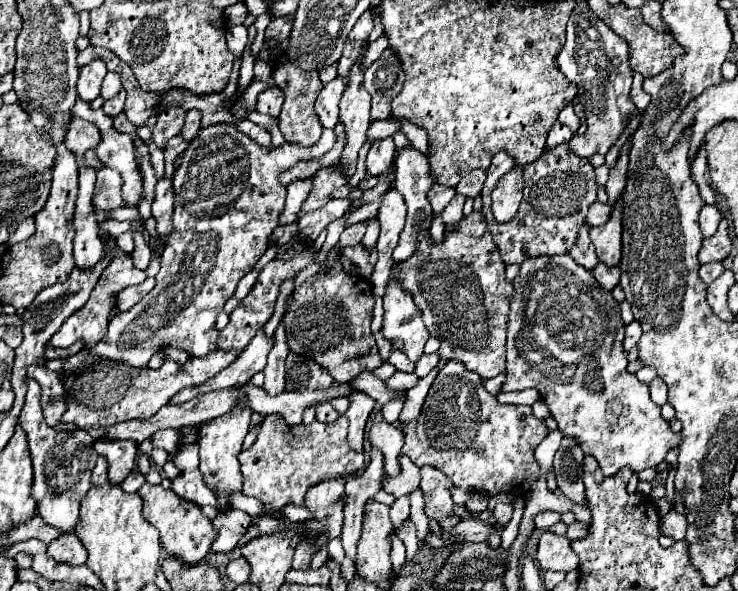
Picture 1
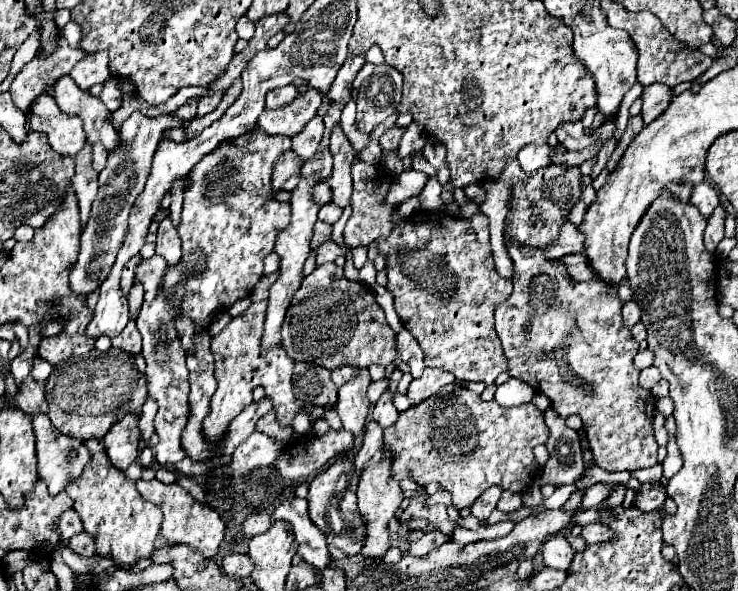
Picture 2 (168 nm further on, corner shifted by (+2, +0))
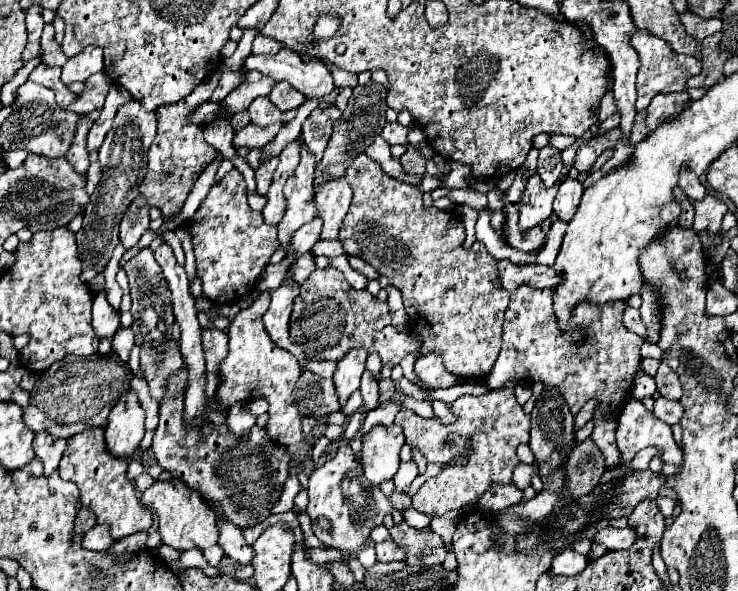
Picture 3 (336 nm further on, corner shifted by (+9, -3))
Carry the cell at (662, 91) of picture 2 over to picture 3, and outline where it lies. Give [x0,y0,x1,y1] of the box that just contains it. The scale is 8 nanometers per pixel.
[647,92,689,130]

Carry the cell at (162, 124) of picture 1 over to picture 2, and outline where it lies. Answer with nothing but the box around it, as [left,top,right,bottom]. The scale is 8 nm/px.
[174,97,200,119]

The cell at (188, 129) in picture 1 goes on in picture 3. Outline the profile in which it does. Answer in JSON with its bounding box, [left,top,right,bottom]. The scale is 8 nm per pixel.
[211,68,243,102]

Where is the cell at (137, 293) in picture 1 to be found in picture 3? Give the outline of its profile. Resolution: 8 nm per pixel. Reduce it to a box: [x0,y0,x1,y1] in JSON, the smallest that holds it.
[113,328,133,362]

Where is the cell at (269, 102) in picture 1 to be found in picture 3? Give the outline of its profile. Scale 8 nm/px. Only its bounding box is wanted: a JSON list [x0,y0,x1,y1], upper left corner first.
[269,82,307,110]

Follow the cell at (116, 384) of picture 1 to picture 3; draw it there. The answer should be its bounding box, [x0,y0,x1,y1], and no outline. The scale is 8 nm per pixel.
[23,352,133,438]

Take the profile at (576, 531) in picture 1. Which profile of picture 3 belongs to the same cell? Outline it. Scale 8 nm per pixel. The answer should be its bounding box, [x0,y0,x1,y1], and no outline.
[593,526,635,550]

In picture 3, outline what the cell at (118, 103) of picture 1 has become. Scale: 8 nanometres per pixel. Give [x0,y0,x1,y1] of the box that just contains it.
[67,72,111,114]

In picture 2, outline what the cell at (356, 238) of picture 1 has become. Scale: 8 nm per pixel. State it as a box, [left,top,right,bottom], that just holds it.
[316,241,346,265]

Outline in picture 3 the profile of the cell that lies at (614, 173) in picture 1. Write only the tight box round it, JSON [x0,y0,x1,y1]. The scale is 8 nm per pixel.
[629,112,649,146]

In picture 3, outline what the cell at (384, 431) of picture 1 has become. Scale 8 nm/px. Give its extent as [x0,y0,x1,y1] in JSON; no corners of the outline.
[361,370,379,410]

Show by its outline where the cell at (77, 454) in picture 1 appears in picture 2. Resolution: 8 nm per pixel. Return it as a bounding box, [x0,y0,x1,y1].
[34,415,90,495]

